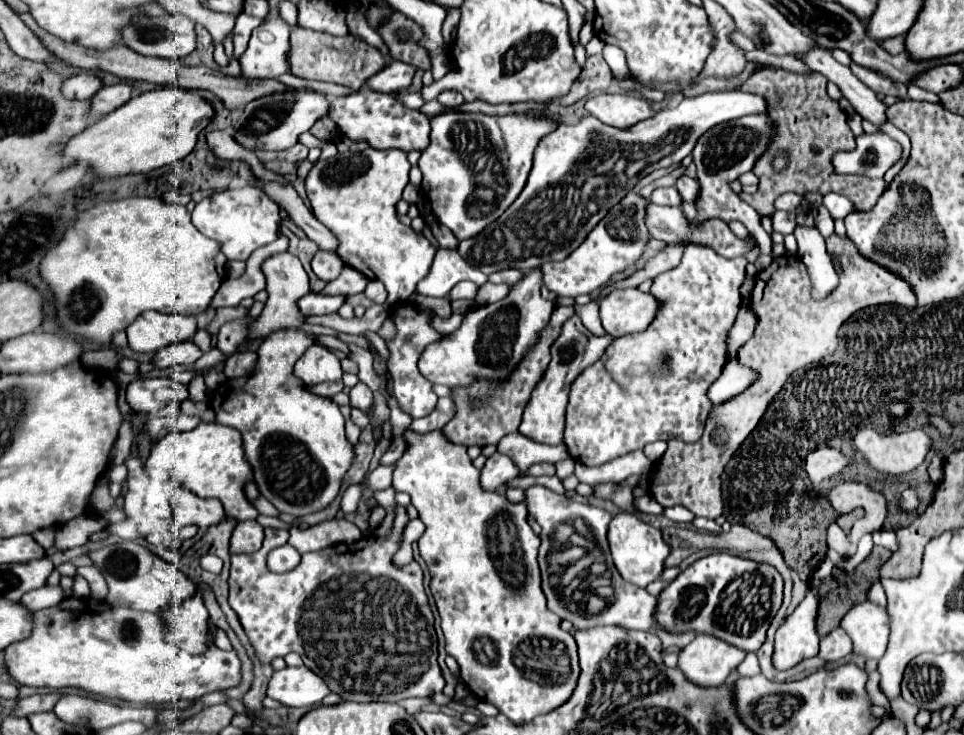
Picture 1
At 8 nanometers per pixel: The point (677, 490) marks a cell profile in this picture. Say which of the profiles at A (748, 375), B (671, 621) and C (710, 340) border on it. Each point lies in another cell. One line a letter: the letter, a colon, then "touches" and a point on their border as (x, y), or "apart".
A: touches (747, 387)
B: apart
C: touches (702, 432)

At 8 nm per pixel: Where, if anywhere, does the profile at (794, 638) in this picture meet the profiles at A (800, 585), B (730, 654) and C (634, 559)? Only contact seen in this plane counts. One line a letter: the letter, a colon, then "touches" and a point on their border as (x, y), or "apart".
A: touches (799, 603)
B: apart
C: apart

